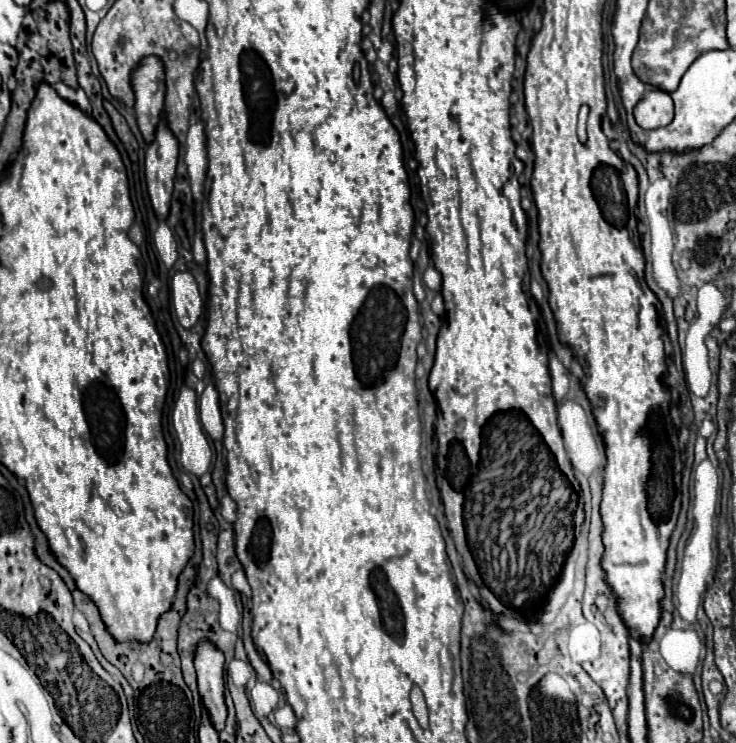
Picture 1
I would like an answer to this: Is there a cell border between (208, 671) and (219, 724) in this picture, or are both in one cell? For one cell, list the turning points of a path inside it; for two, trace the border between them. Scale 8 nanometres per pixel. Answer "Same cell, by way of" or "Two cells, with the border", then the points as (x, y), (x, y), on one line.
Same cell, by way of (215, 697)

